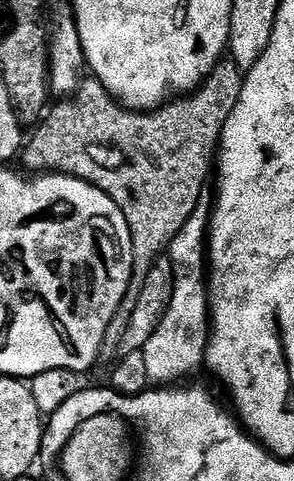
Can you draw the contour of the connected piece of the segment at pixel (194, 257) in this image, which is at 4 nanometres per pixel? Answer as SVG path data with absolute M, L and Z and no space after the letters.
M202 200L190 220L182 224L182 232L174 236L172 245L166 251L167 265L174 272L174 292L170 296L170 308L166 308L166 316L162 316L162 324L158 324L154 336L146 340L143 348L148 381L160 388L179 383L187 379L184 378L187 374L204 366L204 352L210 333L210 299L206 281L209 221L210 206Z

